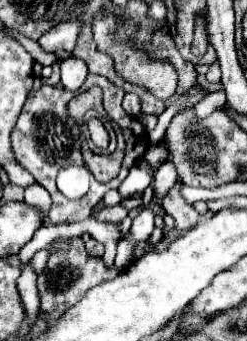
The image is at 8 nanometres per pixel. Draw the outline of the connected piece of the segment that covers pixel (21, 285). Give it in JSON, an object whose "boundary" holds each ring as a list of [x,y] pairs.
{"boundary":[[[27,263],[21,269],[21,277],[17,279],[17,289],[23,301],[23,307],[27,311],[27,321],[33,325],[33,321],[39,315],[39,297],[37,297],[37,273],[33,271],[31,263]]]}

